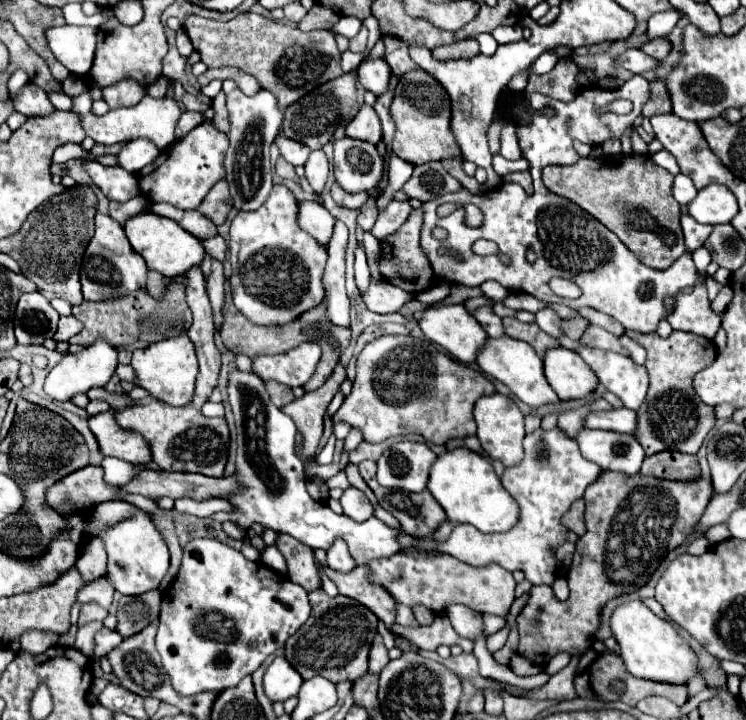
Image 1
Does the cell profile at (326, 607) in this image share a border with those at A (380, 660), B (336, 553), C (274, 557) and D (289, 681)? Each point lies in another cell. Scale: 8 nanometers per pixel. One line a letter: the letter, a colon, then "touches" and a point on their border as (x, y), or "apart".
A: touches (369, 651)
B: apart
C: apart
D: touches (293, 667)

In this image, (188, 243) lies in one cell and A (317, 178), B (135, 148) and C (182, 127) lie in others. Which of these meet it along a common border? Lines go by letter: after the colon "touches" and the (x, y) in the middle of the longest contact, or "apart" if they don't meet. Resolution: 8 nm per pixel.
A: apart
B: apart
C: apart

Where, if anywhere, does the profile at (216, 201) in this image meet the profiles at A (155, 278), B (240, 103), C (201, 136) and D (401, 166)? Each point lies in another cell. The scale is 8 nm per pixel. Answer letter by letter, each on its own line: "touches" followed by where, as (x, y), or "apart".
A: apart
B: touches (229, 192)
C: touches (208, 191)
D: apart

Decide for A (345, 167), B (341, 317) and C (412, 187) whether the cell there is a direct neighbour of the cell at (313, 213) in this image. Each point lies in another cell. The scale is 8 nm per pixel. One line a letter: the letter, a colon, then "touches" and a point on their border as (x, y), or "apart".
A: apart
B: touches (331, 232)
C: apart

